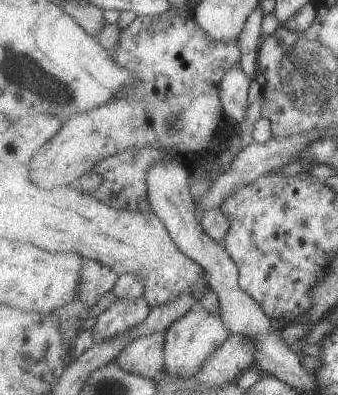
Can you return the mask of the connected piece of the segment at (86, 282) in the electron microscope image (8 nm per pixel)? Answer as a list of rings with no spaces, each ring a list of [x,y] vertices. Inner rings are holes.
[[[86,259],[80,274],[77,299],[84,302],[88,307],[92,307],[102,296],[116,287],[119,279],[118,272],[114,272],[110,266],[96,262],[96,260]]]

